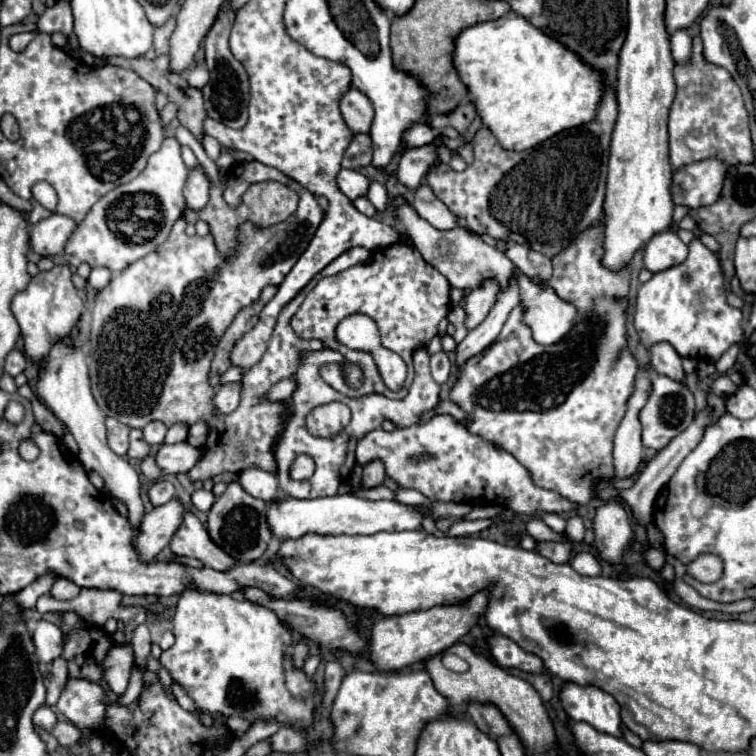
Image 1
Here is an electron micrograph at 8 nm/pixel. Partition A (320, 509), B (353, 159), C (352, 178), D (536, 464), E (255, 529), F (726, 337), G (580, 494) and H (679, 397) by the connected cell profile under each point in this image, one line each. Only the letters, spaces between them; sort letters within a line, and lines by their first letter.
A
B
C
D G
E
F
H

